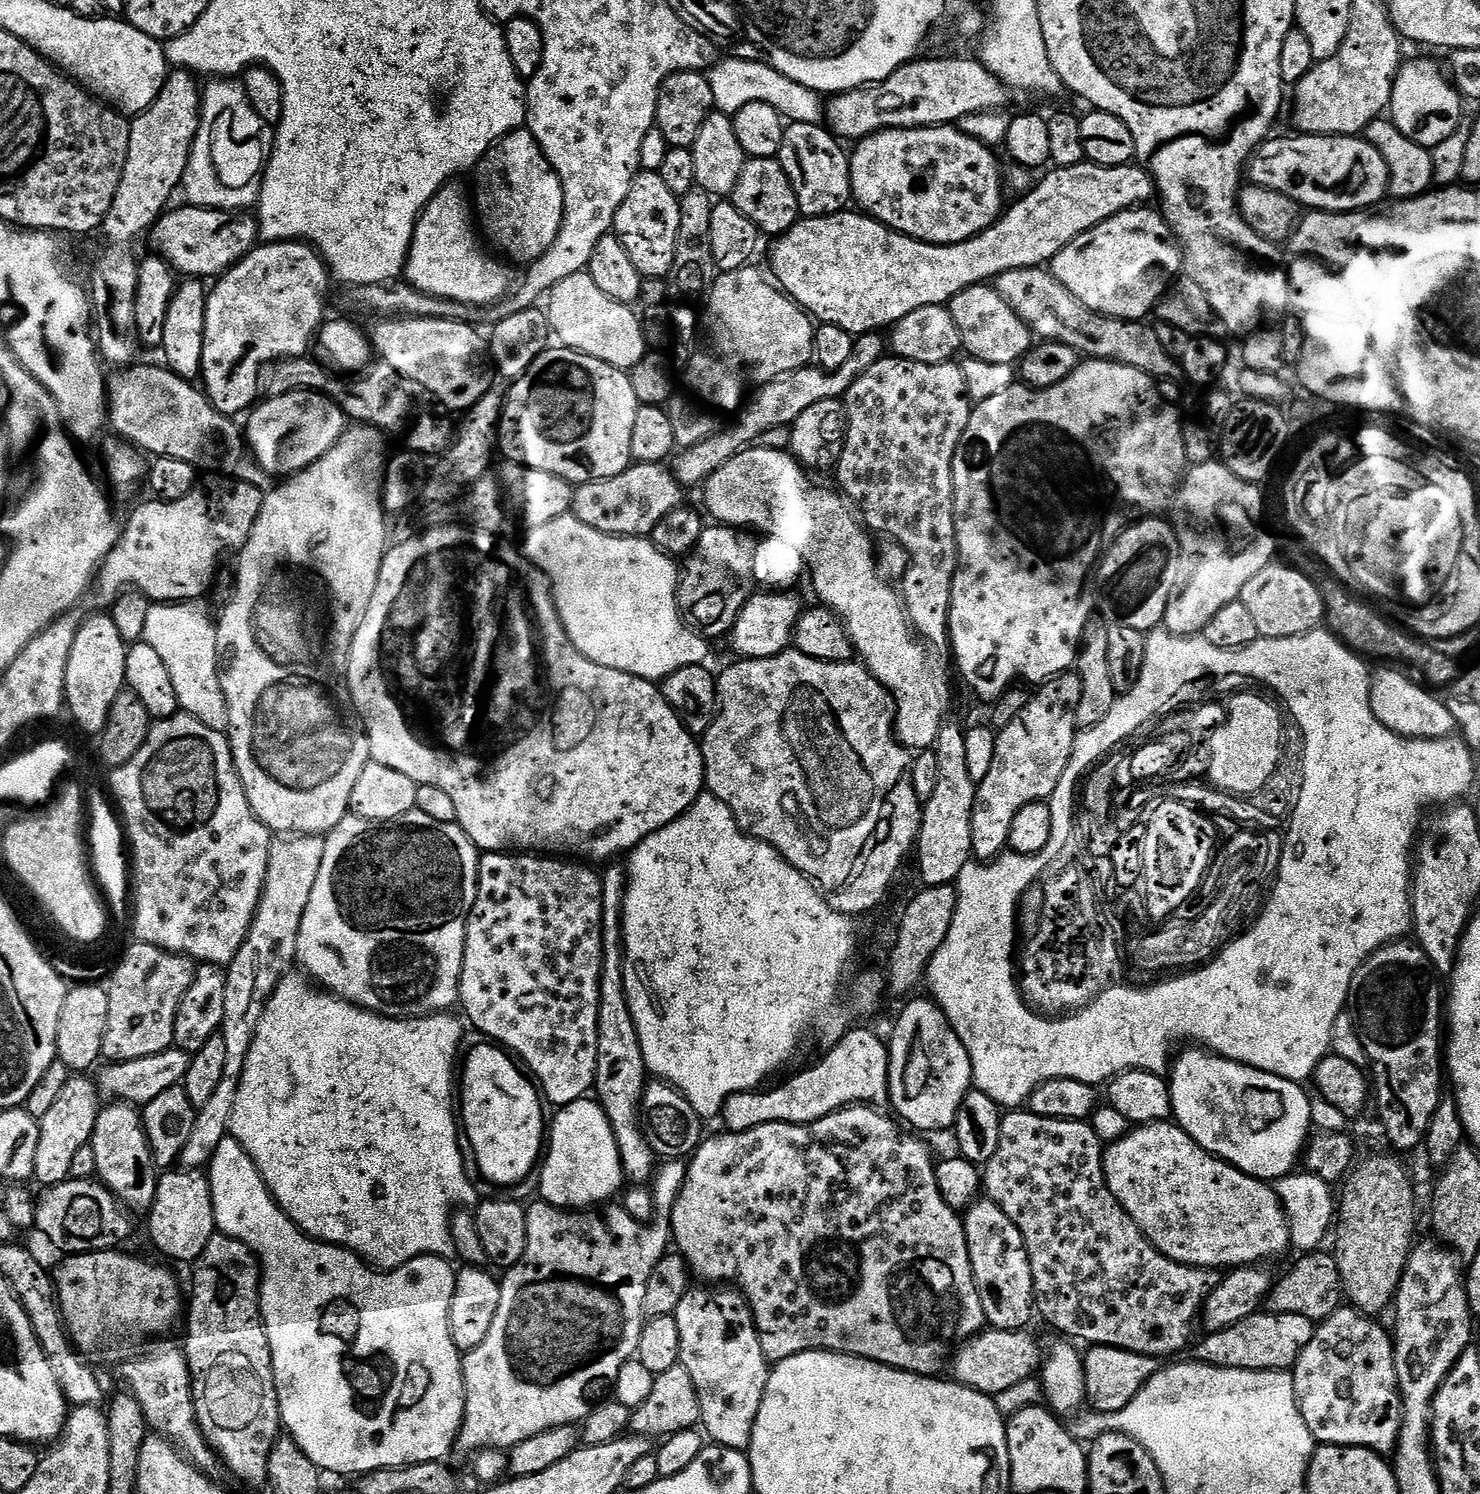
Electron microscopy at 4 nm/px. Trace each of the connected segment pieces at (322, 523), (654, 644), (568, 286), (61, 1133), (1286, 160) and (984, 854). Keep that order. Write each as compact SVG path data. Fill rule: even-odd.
M352 426L344 431L338 438L338 442L330 450L326 450L326 454L322 454L322 458L318 458L309 468L302 469L301 472L295 473L283 482L277 483L272 491L265 495L262 502L262 510L258 514L258 518L254 522L254 530L250 530L250 538L244 543L244 547L239 549L238 556L240 561L236 564L236 585L232 588L232 597L228 600L228 605L224 608L224 613L215 621L216 625L216 658L220 663L220 685L224 691L226 698L226 706L228 707L228 727L226 735L228 737L228 745L232 748L232 764L236 768L238 778L244 787L246 798L250 802L253 814L265 824L265 826L274 834L295 834L298 836L324 836L332 831L334 826L338 826L338 822L342 822L344 816L349 815L350 794L354 794L354 782L358 782L358 774L362 774L362 770L370 763L368 754L368 737L365 736L362 727L362 721L357 713L356 705L352 703L352 695L348 689L346 679L346 669L348 667L348 651L352 645L354 634L358 630L360 620L366 614L366 606L370 606L370 598L374 594L374 586L378 586L378 574L380 567L384 561L384 553L390 547L390 539L388 540L388 528L384 525L386 513L384 504L380 501L380 490L384 487L384 470L386 467L386 455L384 456L384 440L385 433L377 428L367 426Z
M571 514L554 518L554 522L546 522L542 526L529 528L526 535L528 537L525 538L524 544L522 543L524 555L527 556L531 564L540 569L544 579L547 580L552 601L556 604L556 612L560 615L560 621L570 638L570 642L583 656L590 658L590 662L598 662L598 666L606 666L610 670L622 670L626 674L637 676L643 680L663 682L667 676L673 676L675 672L686 666L704 664L707 661L709 641L684 623L676 601L676 590L680 587L681 569L673 557L665 556L663 552L659 552L652 545L651 539L638 536L611 536L602 530L594 530L594 526L586 526L586 522L582 522L577 516Z
M587 271L570 274L563 282L558 282L546 297L546 315L551 335L556 336L561 345L573 348L575 352L598 358L615 368L631 370L644 357L644 326L639 315L622 302L614 302L588 276Z
M84 1074L69 1075L68 1081L54 1098L54 1106L39 1117L40 1133L38 1150L34 1153L34 1180L40 1186L61 1184L70 1177L70 1165L82 1146L92 1143L94 1126L101 1110L101 1099L98 1097L95 1083Z
M1291 134L1292 136L1273 135L1261 142L1253 151L1246 165L1249 181L1263 188L1278 190L1286 194L1295 204L1304 210L1317 212L1362 212L1377 207L1380 199L1388 196L1388 167L1386 158L1374 150L1369 140L1360 136L1309 136Z
M1069 670L1035 689L1019 719L998 732L990 774L976 785L972 811L972 854L977 861L991 862L1008 848L1010 822L1022 806L1052 799L1054 790L1070 762L1076 741L1076 707L1082 698L1082 682Z

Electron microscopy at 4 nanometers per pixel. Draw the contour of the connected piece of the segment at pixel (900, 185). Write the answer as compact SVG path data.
M935 124L929 128L887 128L881 132L865 136L862 140L855 141L853 148L856 149L851 149L850 152L850 186L852 187L852 200L855 207L864 215L871 216L872 219L882 222L895 232L901 232L910 238L921 240L927 244L957 244L982 234L982 230L986 230L995 220L1000 219L1005 211L1004 192L1006 193L1006 181L1002 175L1002 168L1000 170L1000 164L996 161L995 154L992 153L995 151L989 145L974 139L973 136L967 136L958 126Z

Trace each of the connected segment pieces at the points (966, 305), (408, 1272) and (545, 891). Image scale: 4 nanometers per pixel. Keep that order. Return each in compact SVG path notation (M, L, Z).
M975 284L962 290L950 302L950 311L960 331L963 351L973 360L1015 365L1032 348L1032 329L1004 301L1002 294L996 292L995 287Z
M234 1139L222 1141L218 1150L214 1150L214 1158L208 1163L206 1173L213 1198L215 1227L223 1235L241 1240L259 1259L262 1269L260 1312L264 1315L264 1329L272 1355L280 1418L287 1435L298 1442L306 1458L310 1458L310 1462L317 1464L325 1473L337 1472L340 1476L352 1476L351 1478L359 1478L365 1472L383 1468L444 1460L447 1452L456 1448L456 1436L464 1421L464 1362L462 1353L454 1346L454 1338L450 1334L450 1302L454 1298L456 1285L456 1272L448 1265L451 1263L442 1256L419 1256L406 1262L401 1268L377 1270L347 1248L337 1248L335 1244L312 1239L276 1205L258 1166L254 1166L250 1154L246 1154L244 1147Z
M490 852L480 857L476 901L468 915L464 957L460 975L459 1007L468 1015L467 1023L481 1032L481 1037L503 1046L513 1057L524 1059L523 1067L534 1077L542 1089L542 1096L549 1105L563 1106L575 1100L583 1100L593 1091L598 1066L598 998L600 997L600 967L602 966L602 886L601 873L591 872L584 862L573 862L568 858L549 858L544 854L509 854Z

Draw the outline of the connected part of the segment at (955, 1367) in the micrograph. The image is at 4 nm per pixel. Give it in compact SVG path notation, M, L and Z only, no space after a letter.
M988 1328L956 1349L951 1361L951 1379L967 1388L978 1390L984 1396L996 1397L1010 1386L1035 1377L1042 1368L1042 1348L1031 1336L1031 1331L1007 1332Z

